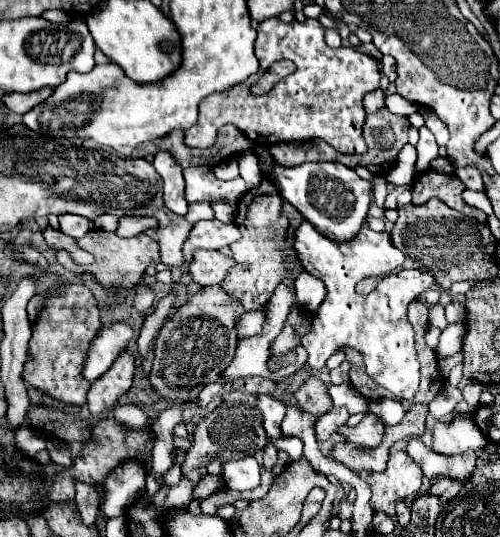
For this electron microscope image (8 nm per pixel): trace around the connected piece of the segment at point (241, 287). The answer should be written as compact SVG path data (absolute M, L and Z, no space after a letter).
M255 146L257 156L261 160L261 186L251 188L239 202L237 202L237 214L235 214L235 226L243 234L239 242L231 244L233 258L237 266L231 268L221 284L227 294L231 294L235 300L243 304L243 308L257 310L263 308L269 298L273 296L275 288L283 278L293 278L295 274L285 266L285 228L289 226L287 218L281 214L281 196L273 182L267 178L267 166L273 162L273 156L269 148Z

